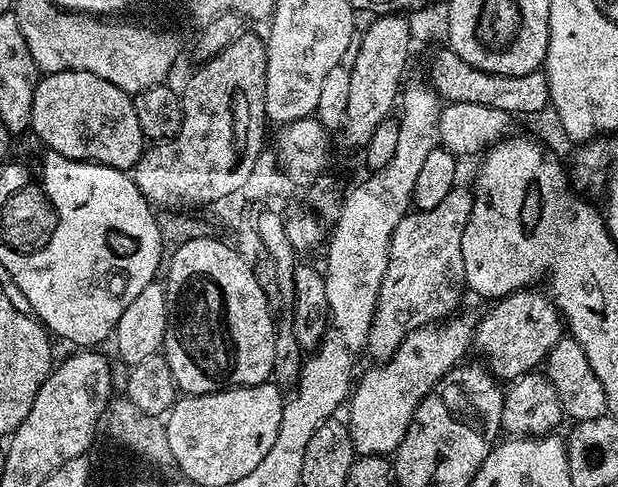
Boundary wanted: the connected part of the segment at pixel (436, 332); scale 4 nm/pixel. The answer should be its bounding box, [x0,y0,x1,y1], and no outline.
[348,313,479,457]

